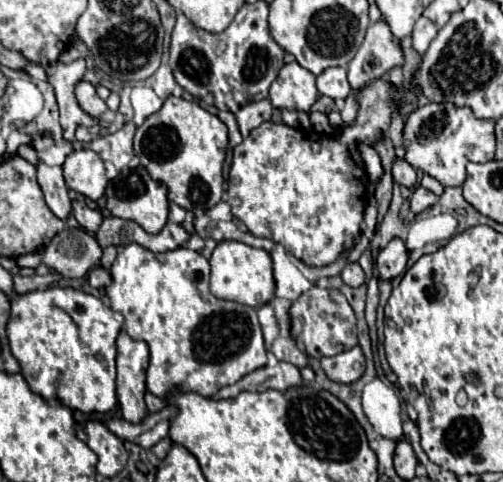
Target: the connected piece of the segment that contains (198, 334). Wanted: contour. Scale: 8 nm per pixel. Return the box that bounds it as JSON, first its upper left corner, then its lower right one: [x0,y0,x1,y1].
[105,243,267,397]

